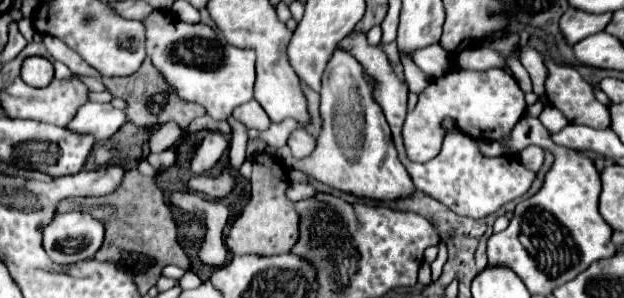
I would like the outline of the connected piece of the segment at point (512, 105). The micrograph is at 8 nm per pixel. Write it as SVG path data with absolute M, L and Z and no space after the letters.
M454 68L450 70L448 74L432 80L422 92L420 92L420 98L418 98L418 104L412 112L408 112L406 116L406 122L404 122L404 130L402 130L402 136L404 136L404 146L406 146L406 152L408 152L408 158L412 162L428 162L432 160L434 156L438 156L440 148L442 148L442 140L446 136L446 130L442 128L442 122L446 118L454 120L456 128L474 138L474 140L504 140L508 138L508 132L514 128L514 124L524 116L526 112L526 104L524 104L524 92L520 90L518 82L506 72L506 70L484 70L484 72L476 72L476 70L460 70L460 68Z

